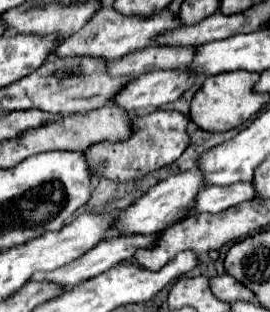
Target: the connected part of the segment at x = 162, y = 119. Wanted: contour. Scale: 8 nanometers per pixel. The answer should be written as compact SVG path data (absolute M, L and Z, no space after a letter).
M155 111L151 115L145 117L135 117L133 119L133 135L127 141L117 141L117 143L97 143L93 147L89 147L85 151L87 161L91 165L91 171L97 175L105 175L107 179L115 179L115 181L129 181L129 179L137 179L141 175L147 175L151 171L157 171L173 161L177 161L181 157L181 153L189 147L191 137L187 133L191 119L185 117L179 111Z

